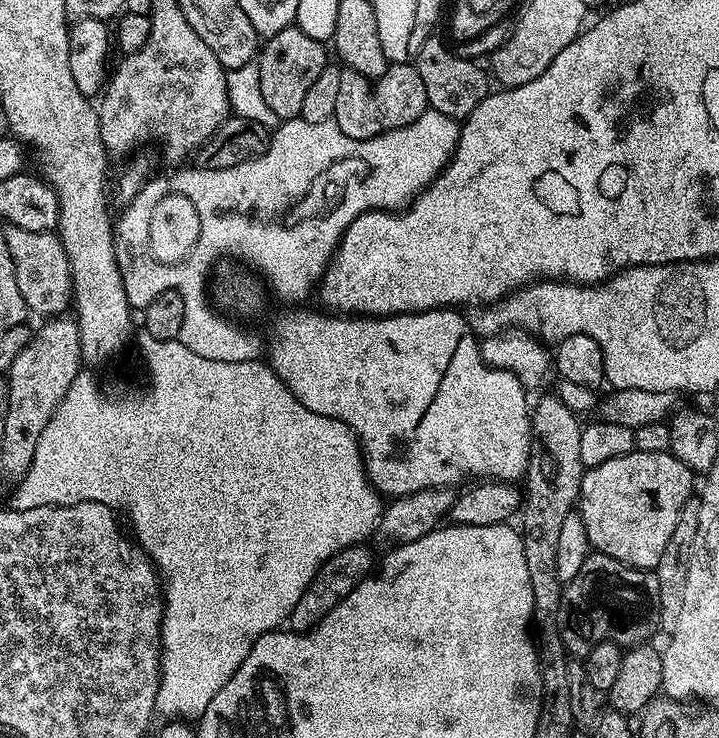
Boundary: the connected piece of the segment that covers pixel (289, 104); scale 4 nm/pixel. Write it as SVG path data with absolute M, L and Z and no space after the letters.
M295 26L278 30L278 34L263 41L258 52L259 81L266 105L274 110L280 122L299 117L302 101L306 98L311 84L330 62L330 56L324 53L324 48L321 41L310 38L310 34L302 34L302 30Z

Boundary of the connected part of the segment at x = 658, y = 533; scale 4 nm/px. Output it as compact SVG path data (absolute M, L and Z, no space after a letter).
M633 450L625 456L610 458L610 462L587 469L580 483L578 511L586 526L589 545L595 551L632 568L655 570L658 558L662 558L662 550L666 550L666 542L670 542L670 534L674 534L674 526L678 526L678 514L682 514L682 506L693 495L692 479L693 471L670 451Z

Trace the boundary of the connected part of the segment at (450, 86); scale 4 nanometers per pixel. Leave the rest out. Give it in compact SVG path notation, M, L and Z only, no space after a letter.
M429 38L422 42L414 61L418 70L418 78L422 78L422 86L426 86L426 98L429 109L438 114L446 114L450 119L462 122L482 102L490 91L490 76L472 60L451 52L442 41Z

